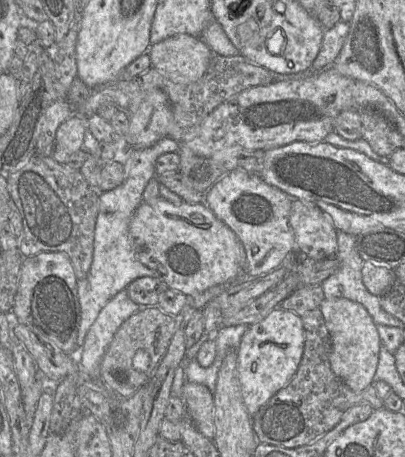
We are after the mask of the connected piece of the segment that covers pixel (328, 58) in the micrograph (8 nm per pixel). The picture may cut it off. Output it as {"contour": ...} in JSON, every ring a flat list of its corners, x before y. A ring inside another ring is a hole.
{"contour":[[344,21,336,23,329,29,324,29,323,41,312,65,304,72,320,70,333,63,338,57,346,37,350,24]]}

